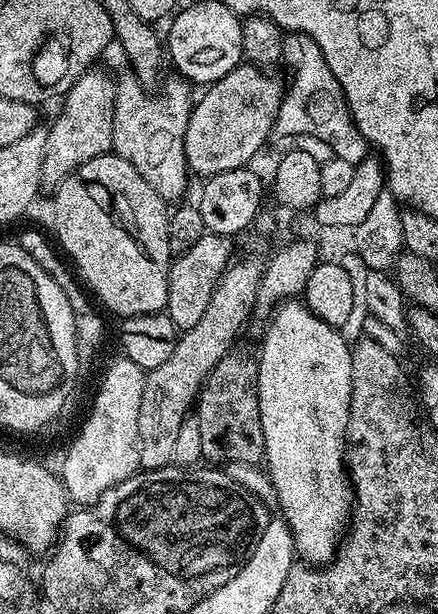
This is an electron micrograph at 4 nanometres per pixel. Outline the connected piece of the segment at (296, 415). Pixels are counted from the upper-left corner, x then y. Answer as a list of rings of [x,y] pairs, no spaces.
[[[285,300],[277,305],[270,321],[268,331],[264,334],[264,343],[258,353],[257,384],[258,404],[262,416],[262,432],[264,433],[264,458],[268,462],[268,478],[276,489],[276,502],[280,505],[283,521],[287,522],[292,533],[292,544],[297,555],[300,554],[305,563],[327,564],[331,562],[336,551],[340,549],[341,541],[346,533],[346,523],[349,521],[354,505],[354,491],[350,485],[346,469],[346,443],[348,440],[348,417],[350,416],[350,400],[352,399],[352,346],[343,338],[341,331],[332,327],[311,311],[308,305],[300,300]]]

